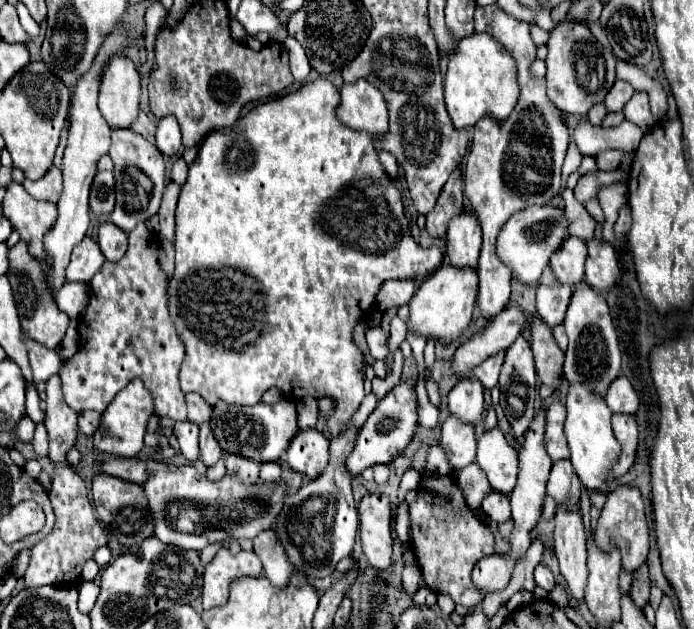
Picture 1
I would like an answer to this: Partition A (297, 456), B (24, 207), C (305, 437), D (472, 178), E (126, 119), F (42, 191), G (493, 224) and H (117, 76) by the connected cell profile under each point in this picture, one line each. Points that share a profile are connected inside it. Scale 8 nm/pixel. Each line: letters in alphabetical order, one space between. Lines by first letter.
A C
B
D G
E H
F

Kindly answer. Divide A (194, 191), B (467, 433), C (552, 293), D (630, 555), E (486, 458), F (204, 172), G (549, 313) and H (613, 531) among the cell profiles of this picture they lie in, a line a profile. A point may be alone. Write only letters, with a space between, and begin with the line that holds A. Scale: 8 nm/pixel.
A F
B
C G
D H
E

